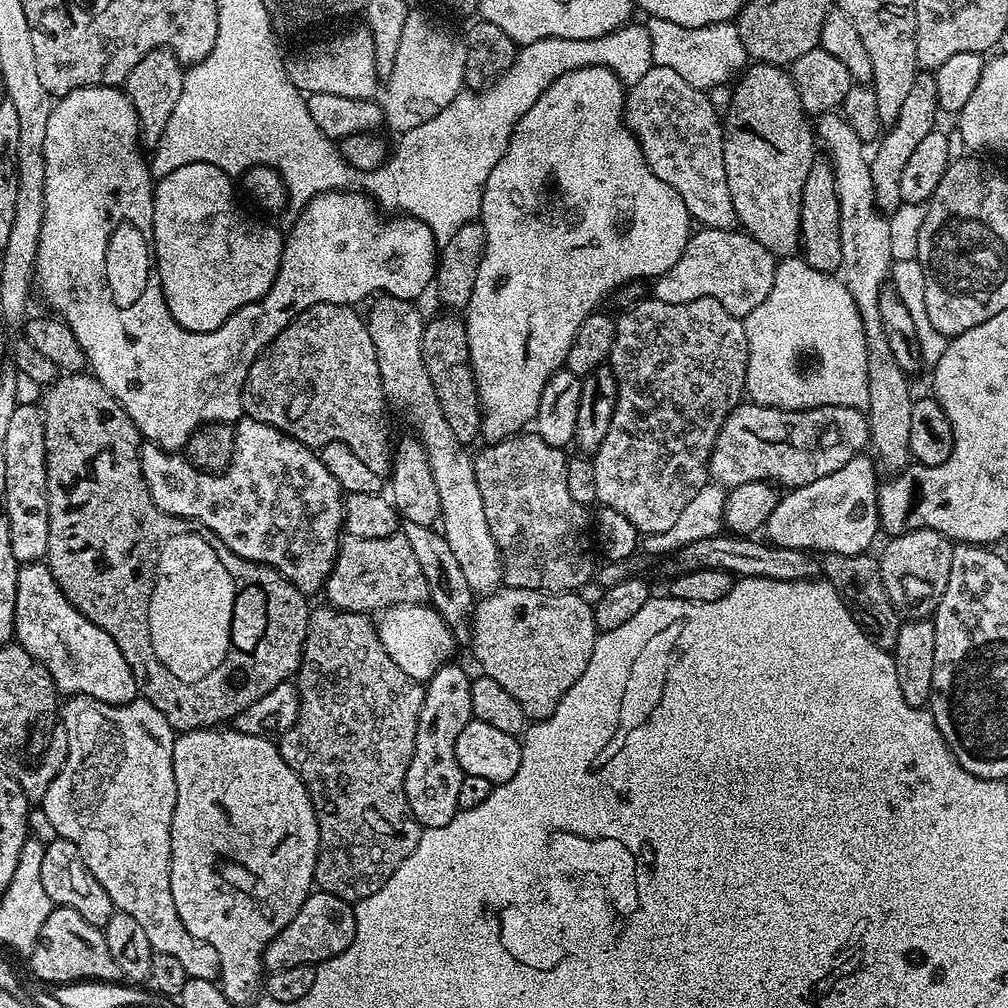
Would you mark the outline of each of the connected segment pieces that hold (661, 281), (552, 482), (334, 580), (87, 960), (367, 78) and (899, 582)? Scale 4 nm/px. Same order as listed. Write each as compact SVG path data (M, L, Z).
M701 227L693 231L686 242L686 250L682 250L682 258L670 266L661 276L655 277L651 295L662 302L677 304L678 302L694 302L698 298L714 298L730 310L730 314L738 317L749 316L762 302L766 302L766 294L770 294L770 286L774 286L774 274L776 273L777 257L773 256L762 242L758 242L743 230L729 230L727 228Z
M528 430L523 434L509 436L506 440L497 440L489 443L474 456L474 478L478 478L478 491L482 494L482 510L486 510L486 522L490 526L490 534L494 534L494 542L500 551L500 560L504 564L503 583L510 588L525 588L526 590L538 590L539 592L576 592L587 582L595 570L596 564L592 561L594 556L594 540L590 535L590 516L586 513L585 505L574 502L570 495L570 489L566 487L566 474L568 473L569 457L565 449L550 446L550 442L542 442L535 431Z
M397 534L390 538L358 538L357 536L345 535L340 542L340 549L336 555L334 566L328 575L328 581L324 583L322 589L323 595L328 595L327 603L334 608L340 608L344 612L363 612L365 614L372 614L372 611L383 610L385 608L392 608L396 604L423 604L429 599L429 590L426 578L423 576L422 570L419 568L418 559L414 556L414 552L410 548L410 544L404 536Z
M53 907L52 913L42 922L42 930L38 934L35 946L30 950L32 956L32 972L40 980L45 980L48 986L70 984L73 981L111 981L121 979L118 962L110 958L110 946L106 946L106 938L101 929L90 926L78 910Z
M366 26L352 28L341 36L332 36L321 44L312 44L305 52L287 61L290 82L307 94L339 94L345 98L373 99L376 87L381 87L382 77L374 66L374 38Z
M911 528L909 532L893 536L887 542L889 544L878 552L878 559L882 570L882 586L886 586L886 594L890 594L890 602L901 617L909 620L931 617L950 578L953 541L937 529Z

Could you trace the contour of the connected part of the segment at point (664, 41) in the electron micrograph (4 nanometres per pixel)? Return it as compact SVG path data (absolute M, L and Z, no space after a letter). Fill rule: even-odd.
M649 19L646 27L650 34L653 65L666 66L666 70L674 70L674 74L686 78L686 82L690 82L690 86L695 88L709 90L727 85L731 81L731 76L735 77L749 63L749 54L742 46L742 38L735 23L687 28L677 26L674 22Z

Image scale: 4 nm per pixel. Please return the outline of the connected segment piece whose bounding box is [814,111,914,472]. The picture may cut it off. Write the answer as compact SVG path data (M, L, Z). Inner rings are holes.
M835 111L823 113L815 121L814 132L822 148L828 151L827 159L832 165L838 194L838 218L842 236L842 262L839 271L854 306L862 318L862 330L866 334L866 372L868 374L868 403L866 415L870 427L872 448L884 459L890 472L903 471L911 463L910 427L912 401L914 393L908 385L909 373L898 366L894 354L890 351L890 341L886 339L886 330L882 330L882 314L878 311L878 298L881 288L889 279L893 259L890 250L889 217L876 207L872 189L872 166L869 157L864 156L865 141L850 130L843 115Z

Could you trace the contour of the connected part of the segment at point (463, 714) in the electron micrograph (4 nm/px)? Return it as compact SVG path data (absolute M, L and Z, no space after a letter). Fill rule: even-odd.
M456 662L444 664L426 682L424 705L418 718L418 730L414 742L414 754L406 770L406 798L414 818L424 828L441 828L446 826L460 811L458 806L458 789L462 787L465 776L458 766L454 746L458 734L474 718L470 706L470 686L472 680Z

